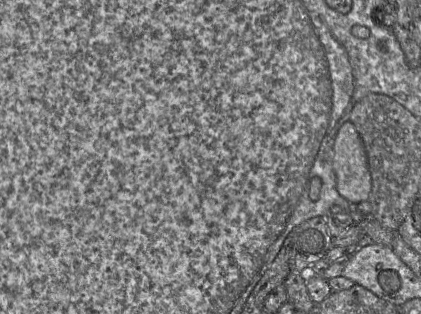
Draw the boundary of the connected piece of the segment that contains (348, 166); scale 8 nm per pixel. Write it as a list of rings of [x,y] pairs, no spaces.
[[[351,121],[345,122],[335,137],[333,168],[337,191],[347,201],[358,204],[369,200],[371,175],[360,134]]]

